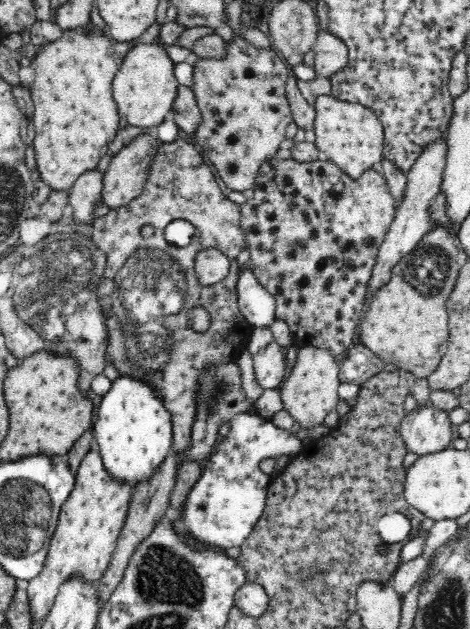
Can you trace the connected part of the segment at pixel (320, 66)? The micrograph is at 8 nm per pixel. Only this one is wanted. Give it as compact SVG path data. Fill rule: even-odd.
M319 31L312 50L315 52L313 68L318 76L329 78L347 67L349 48L335 34Z

